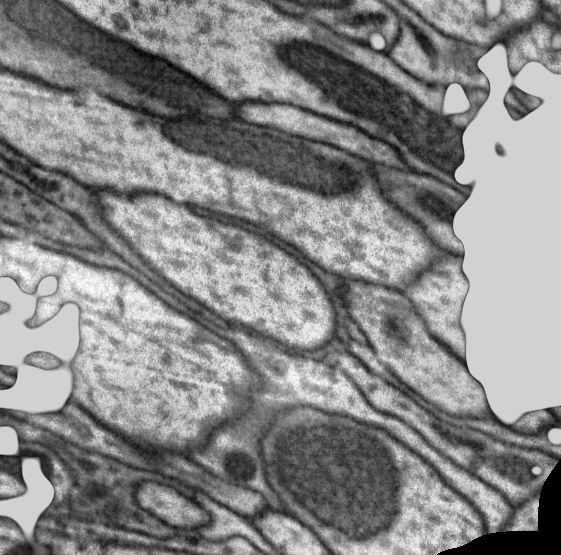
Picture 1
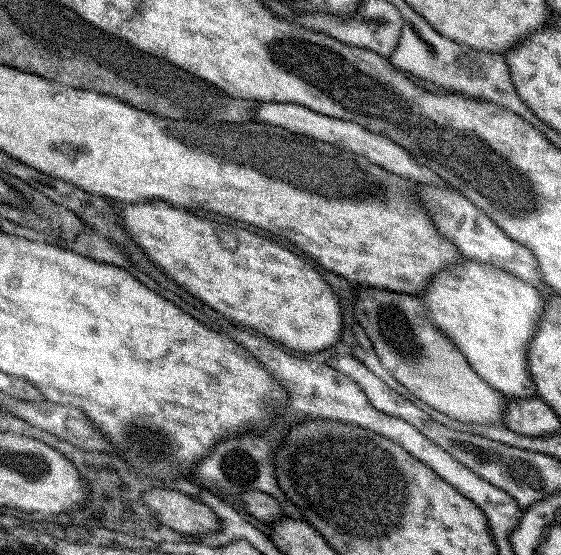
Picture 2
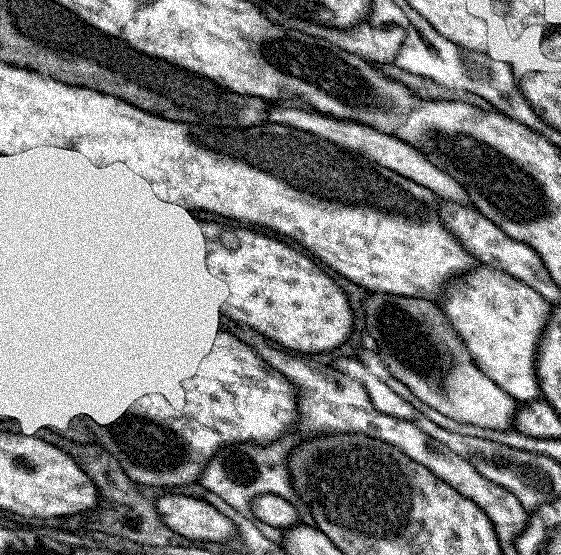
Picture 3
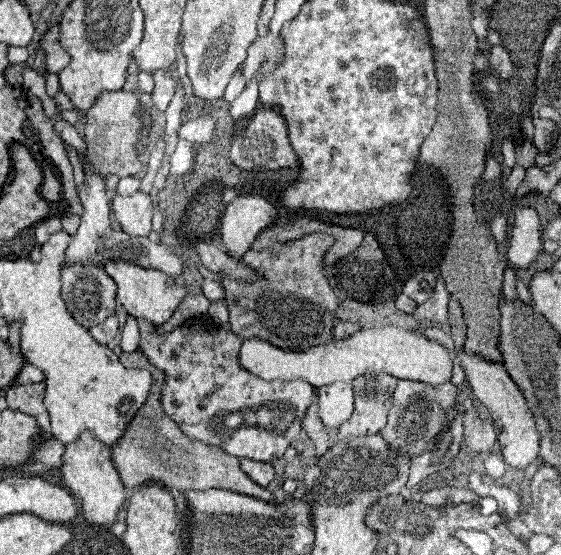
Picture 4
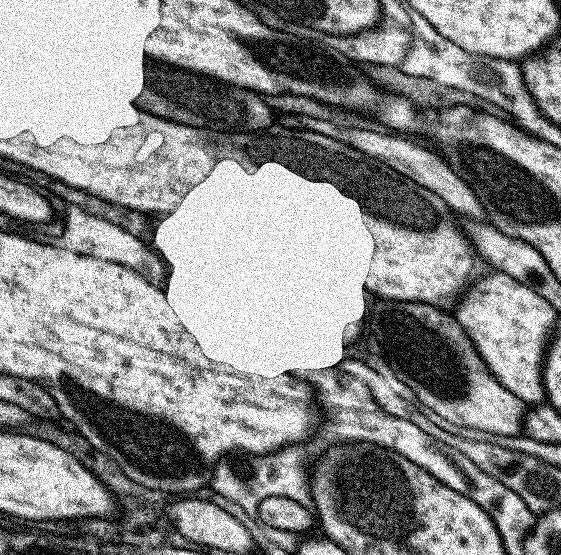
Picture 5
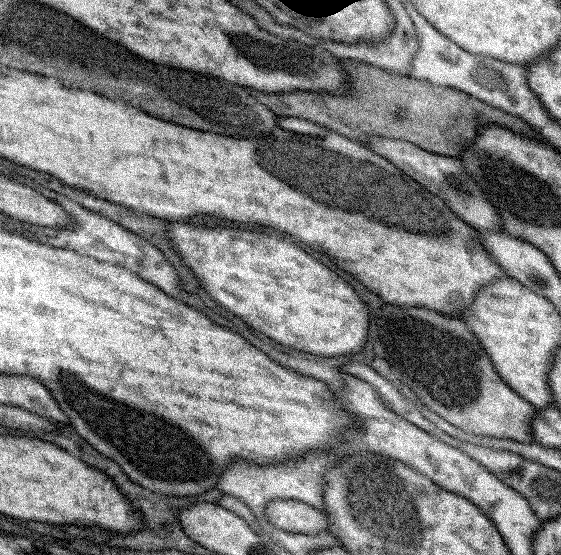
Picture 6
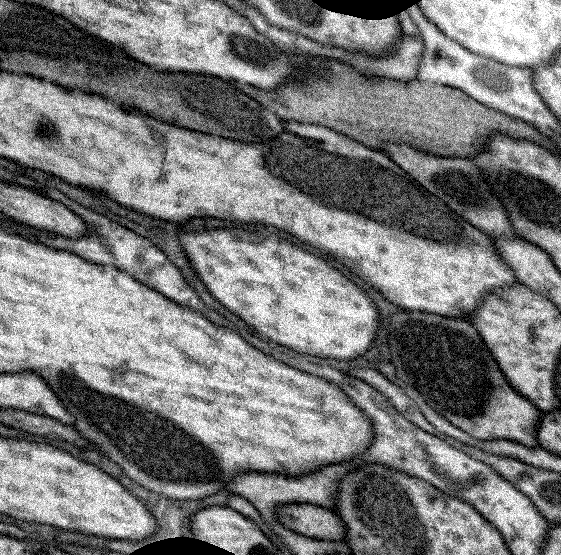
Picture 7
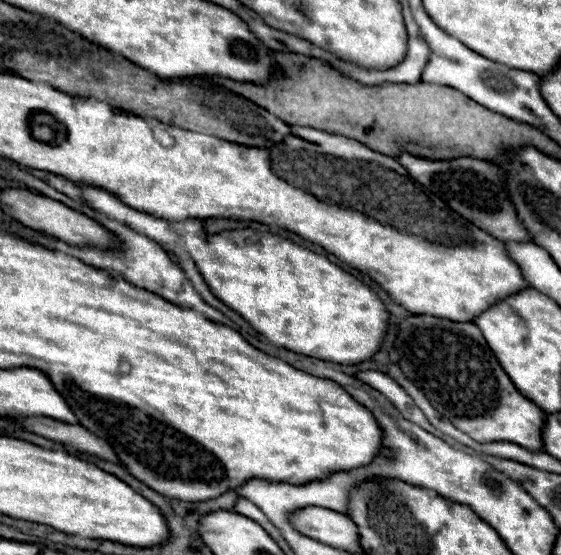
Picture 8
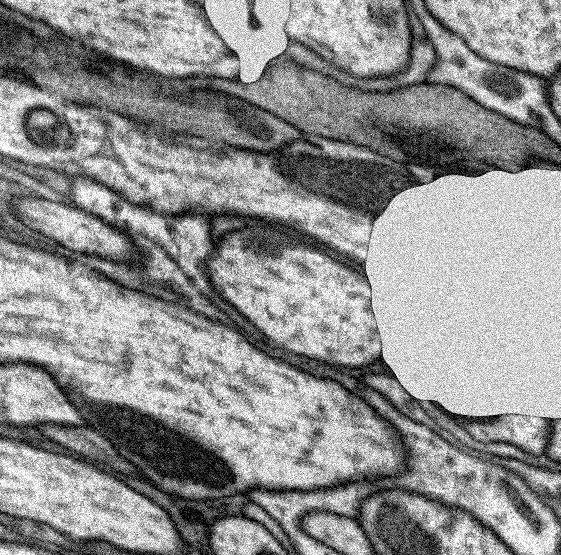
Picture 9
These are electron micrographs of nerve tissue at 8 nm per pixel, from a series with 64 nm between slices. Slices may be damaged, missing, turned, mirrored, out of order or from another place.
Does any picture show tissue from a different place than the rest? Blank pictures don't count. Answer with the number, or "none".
4

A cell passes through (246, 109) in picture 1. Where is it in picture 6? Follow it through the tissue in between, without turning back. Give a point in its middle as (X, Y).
(442, 175)

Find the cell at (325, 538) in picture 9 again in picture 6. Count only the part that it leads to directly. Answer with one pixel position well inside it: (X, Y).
(294, 517)

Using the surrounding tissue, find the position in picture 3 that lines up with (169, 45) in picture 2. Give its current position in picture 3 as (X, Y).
(169, 45)

